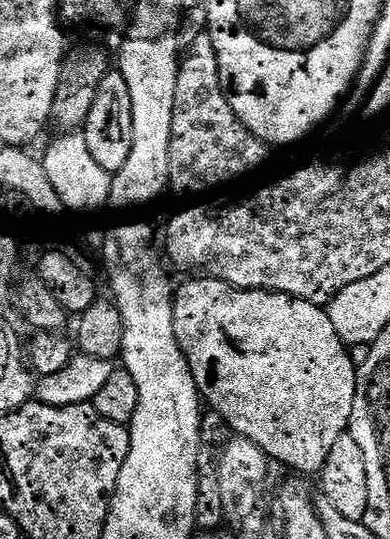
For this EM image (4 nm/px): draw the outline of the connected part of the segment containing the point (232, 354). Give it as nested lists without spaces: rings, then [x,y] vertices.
[[[193,275],[190,281],[176,286],[173,295],[173,318],[175,319],[175,335],[179,339],[179,347],[189,360],[197,390],[201,392],[204,404],[209,405],[234,429],[237,437],[246,437],[250,446],[256,447],[270,462],[286,465],[297,473],[320,474],[328,463],[333,449],[341,442],[342,437],[350,432],[351,422],[359,409],[359,389],[357,393],[357,375],[359,369],[352,363],[352,355],[339,331],[335,331],[335,323],[331,323],[328,312],[313,301],[304,301],[301,297],[293,297],[289,293],[275,293],[271,289],[240,289],[216,275]]]

